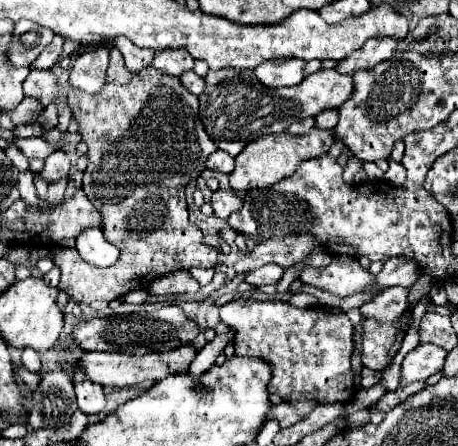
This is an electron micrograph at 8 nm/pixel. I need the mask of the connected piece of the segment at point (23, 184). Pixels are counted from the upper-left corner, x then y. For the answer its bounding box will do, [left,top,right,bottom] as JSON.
[17,169,39,205]

